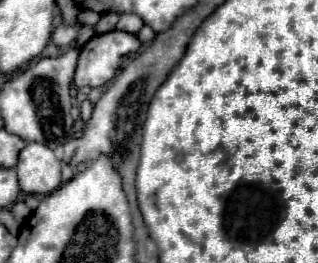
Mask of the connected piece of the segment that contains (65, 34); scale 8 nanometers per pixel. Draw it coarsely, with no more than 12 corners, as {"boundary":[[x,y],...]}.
{"boundary":[[60,24],[52,34],[58,48],[70,46],[76,40],[78,28]]}

